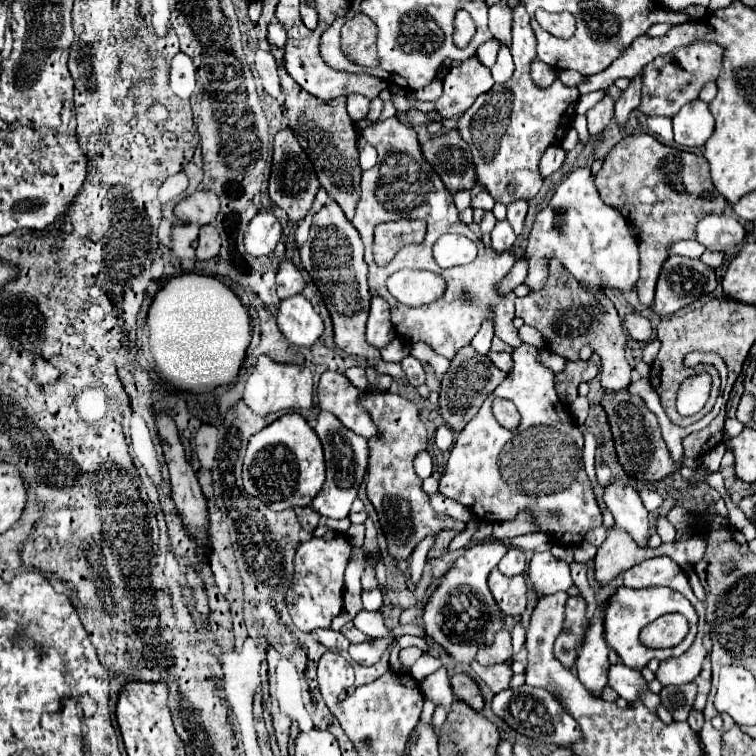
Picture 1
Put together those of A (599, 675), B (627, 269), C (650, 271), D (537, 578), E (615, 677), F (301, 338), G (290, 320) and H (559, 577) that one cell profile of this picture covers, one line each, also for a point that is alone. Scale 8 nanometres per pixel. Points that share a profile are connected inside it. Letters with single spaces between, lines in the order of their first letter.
A
B
C
D H
E
F G

